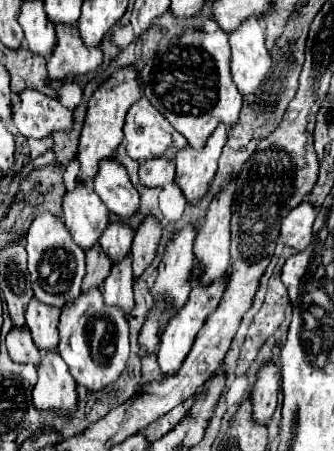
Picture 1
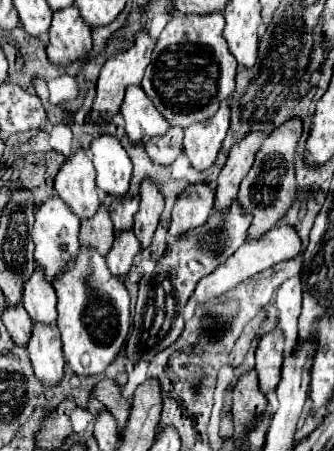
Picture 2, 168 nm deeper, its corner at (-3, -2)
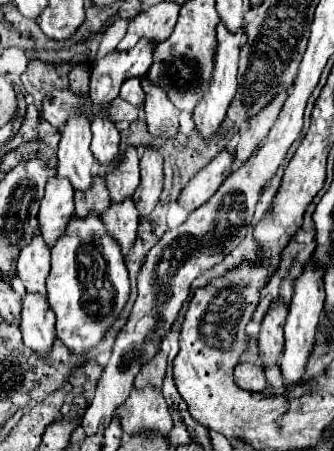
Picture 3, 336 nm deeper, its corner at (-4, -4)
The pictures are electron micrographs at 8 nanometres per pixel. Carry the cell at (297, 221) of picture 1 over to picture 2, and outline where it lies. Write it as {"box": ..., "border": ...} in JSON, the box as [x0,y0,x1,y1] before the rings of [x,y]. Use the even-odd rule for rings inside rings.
{"box":[192,225,302,305],"border":[[[278,225],[272,231],[268,231],[268,235],[264,235],[264,239],[258,239],[256,243],[244,243],[234,255],[230,255],[230,259],[226,259],[220,267],[216,267],[216,271],[212,271],[204,279],[200,279],[194,293],[192,293],[192,299],[196,301],[196,305],[206,303],[210,299],[216,299],[216,297],[228,293],[230,289],[238,287],[248,277],[252,277],[252,275],[256,275],[256,273],[260,273],[260,271],[264,271],[264,269],[268,269],[280,261],[296,257],[300,253],[300,249],[302,249],[302,239],[300,239],[296,227]]]}

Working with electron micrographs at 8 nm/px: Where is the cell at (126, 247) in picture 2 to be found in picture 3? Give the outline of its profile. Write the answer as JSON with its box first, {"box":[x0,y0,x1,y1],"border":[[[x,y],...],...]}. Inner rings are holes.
{"box":[101,197,139,251],"border":[[[125,197],[121,203],[111,203],[109,209],[101,213],[101,219],[105,221],[109,233],[113,233],[113,239],[121,245],[123,251],[129,251],[137,237],[137,223],[139,223],[139,211],[131,197]]]}

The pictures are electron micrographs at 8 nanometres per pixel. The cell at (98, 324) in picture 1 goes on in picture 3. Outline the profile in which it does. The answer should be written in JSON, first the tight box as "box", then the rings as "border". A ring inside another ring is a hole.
{"box":[47,211,129,353],"border":[[[89,211],[85,217],[73,215],[67,223],[65,233],[61,239],[51,247],[51,271],[47,277],[47,299],[57,317],[57,337],[75,353],[97,345],[107,329],[117,321],[117,313],[123,311],[129,297],[129,277],[127,267],[121,255],[117,241],[107,233],[101,217],[97,211]]]}

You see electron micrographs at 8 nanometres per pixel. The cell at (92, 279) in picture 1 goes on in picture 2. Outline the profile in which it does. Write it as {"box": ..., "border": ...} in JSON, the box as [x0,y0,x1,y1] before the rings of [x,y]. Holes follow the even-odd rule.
{"box":[80,205,114,257],"border":[[[100,205],[100,211],[94,215],[94,219],[82,221],[80,227],[80,245],[88,249],[96,249],[102,257],[108,255],[112,249],[114,233],[112,233],[112,221],[104,205]]]}

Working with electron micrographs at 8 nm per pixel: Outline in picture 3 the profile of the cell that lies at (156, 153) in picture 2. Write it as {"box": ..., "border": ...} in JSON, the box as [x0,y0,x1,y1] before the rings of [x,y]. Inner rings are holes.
{"box":[141,73,179,137],"border":[[[147,73],[141,77],[143,91],[145,91],[145,115],[147,115],[147,125],[149,133],[163,137],[169,133],[169,137],[175,137],[177,127],[179,127],[179,111],[177,107],[169,101],[167,93],[159,85],[153,85],[153,81],[147,79]]]}

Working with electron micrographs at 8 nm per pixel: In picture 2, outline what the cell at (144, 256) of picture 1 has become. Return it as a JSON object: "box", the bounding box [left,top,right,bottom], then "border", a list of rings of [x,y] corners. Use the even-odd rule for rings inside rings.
{"box":[134,181,164,249],"border":[[[144,181],[140,187],[140,209],[136,213],[136,227],[134,227],[134,233],[142,249],[148,249],[152,243],[162,209],[164,209],[164,197],[160,195],[158,187],[152,181]]]}

